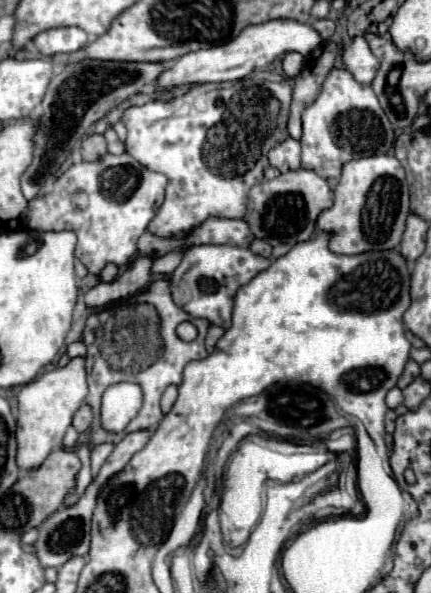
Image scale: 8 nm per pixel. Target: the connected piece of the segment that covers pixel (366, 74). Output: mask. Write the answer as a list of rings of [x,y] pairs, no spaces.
[[[355,37],[347,45],[347,49],[343,51],[343,63],[351,71],[351,75],[363,85],[371,85],[371,81],[375,79],[375,73],[379,69],[379,59],[371,53],[371,49],[363,37]]]

